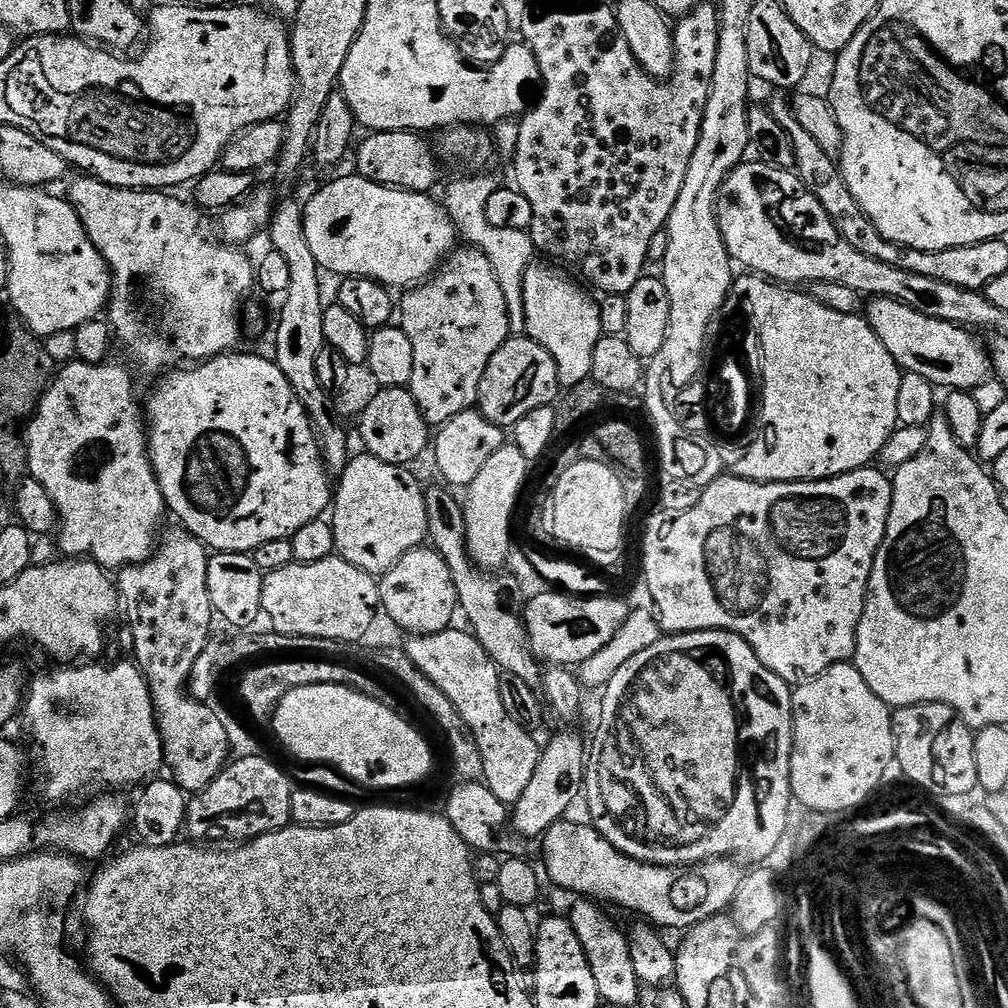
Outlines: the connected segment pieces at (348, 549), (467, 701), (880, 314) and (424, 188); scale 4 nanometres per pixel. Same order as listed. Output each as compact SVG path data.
M367 454L353 455L334 488L330 519L336 552L358 570L383 574L410 550L425 543L426 502L424 488L407 467L382 462Z
M453 626L445 632L429 636L412 636L403 641L402 647L415 666L450 698L458 714L473 731L474 742L482 756L483 783L504 805L515 806L522 794L526 794L530 778L534 778L542 748L539 743L536 745L532 737L535 735L529 729L518 726L518 722L506 714L500 689L502 673L490 654L486 654L471 631L459 632L458 628Z
M873 296L863 305L862 315L868 321L869 326L878 334L882 346L890 350L894 362L904 372L913 372L922 374L926 382L930 382L937 389L953 390L971 393L972 389L990 376L990 352L987 347L984 348L975 340L973 333L966 328L959 328L957 324L942 322L938 318L930 318L926 314L918 314L918 310L910 310L902 302L894 298L882 298Z
M373 132L365 135L365 140L361 142L355 149L356 152L356 168L355 171L359 175L365 176L370 182L375 184L385 184L388 188L400 188L403 192L423 192L431 193L432 187L440 180L440 171L442 165L436 158L436 153L430 147L423 135L418 132Z

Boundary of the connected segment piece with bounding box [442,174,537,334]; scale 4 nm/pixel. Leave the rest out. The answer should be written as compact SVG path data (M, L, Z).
M464 174L445 190L442 195L442 207L448 211L453 226L461 237L464 236L471 247L478 249L490 262L490 267L498 277L498 286L502 286L502 295L506 298L506 310L510 314L512 332L523 333L526 322L526 310L523 306L523 279L526 270L537 255L531 235L522 230L501 230L499 226L490 226L486 219L486 201L494 190L502 186L502 180L489 174Z

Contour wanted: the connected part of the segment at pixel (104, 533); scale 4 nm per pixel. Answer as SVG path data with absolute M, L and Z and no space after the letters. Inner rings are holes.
M73 362L65 364L53 375L52 383L44 391L26 424L26 443L28 446L27 471L31 479L36 480L46 490L54 506L58 517L58 531L55 533L56 544L61 548L63 555L68 558L83 558L92 560L105 570L119 570L129 568L132 564L141 564L144 560L151 558L153 551L161 535L160 523L166 517L166 505L164 495L158 486L156 471L152 468L152 461L148 459L148 430L146 427L146 416L142 411L142 404L136 401L136 388L132 385L132 376L120 364L113 362L101 362L99 364L85 364Z

